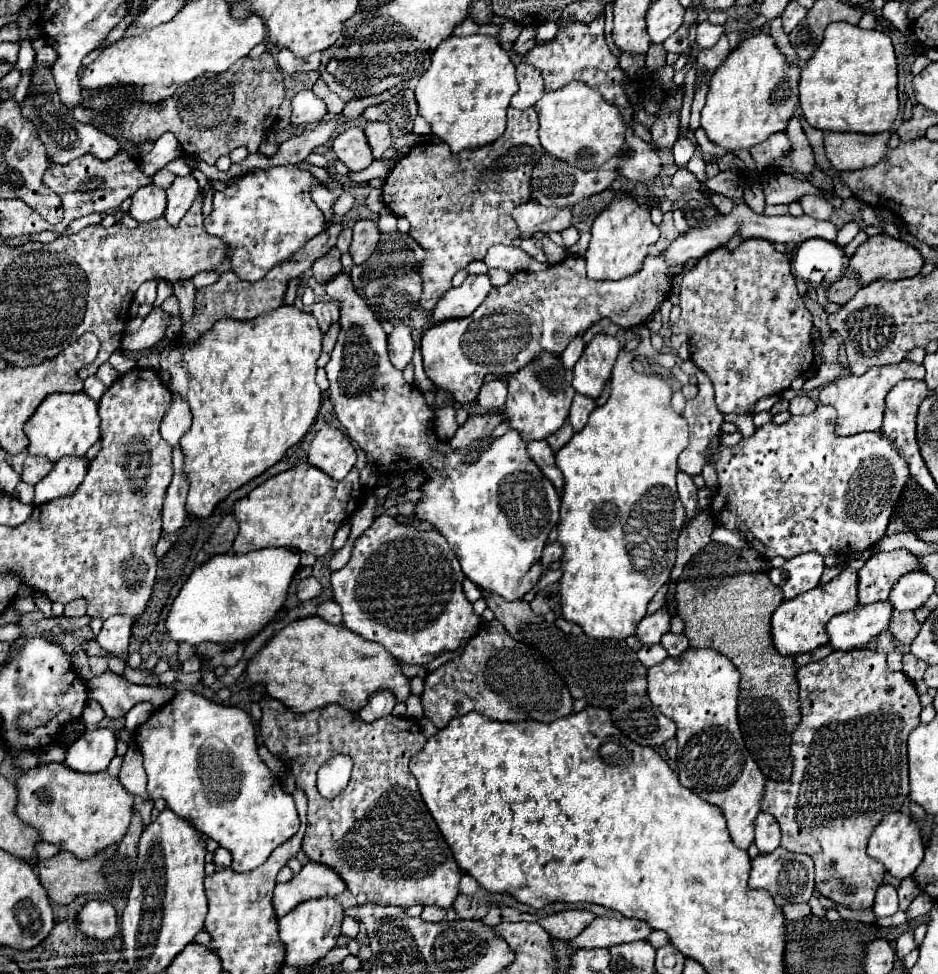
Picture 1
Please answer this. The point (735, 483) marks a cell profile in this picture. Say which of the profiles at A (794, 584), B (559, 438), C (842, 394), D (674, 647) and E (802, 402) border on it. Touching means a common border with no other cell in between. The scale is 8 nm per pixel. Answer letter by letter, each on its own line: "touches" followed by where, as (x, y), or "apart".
A: touches (807, 551)
B: apart
C: touches (836, 420)
D: apart
E: touches (805, 414)

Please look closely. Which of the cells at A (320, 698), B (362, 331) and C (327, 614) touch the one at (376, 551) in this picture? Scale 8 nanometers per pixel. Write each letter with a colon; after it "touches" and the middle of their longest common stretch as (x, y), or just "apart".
A: touches (371, 641)
B: touches (451, 550)
C: touches (341, 609)

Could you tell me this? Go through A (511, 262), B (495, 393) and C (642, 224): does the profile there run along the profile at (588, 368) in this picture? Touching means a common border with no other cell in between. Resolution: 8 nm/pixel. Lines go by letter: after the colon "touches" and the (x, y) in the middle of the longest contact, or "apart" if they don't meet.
A: apart
B: apart
C: apart

